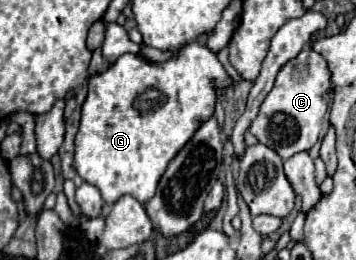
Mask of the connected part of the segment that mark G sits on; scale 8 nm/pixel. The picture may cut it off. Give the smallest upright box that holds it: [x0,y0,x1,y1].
[74,41,234,205]

